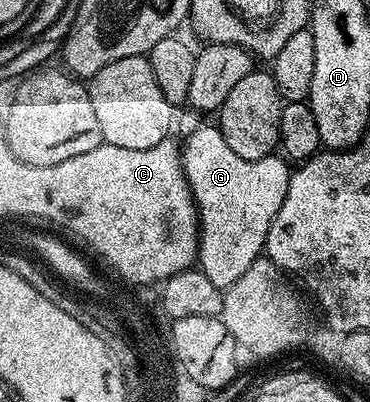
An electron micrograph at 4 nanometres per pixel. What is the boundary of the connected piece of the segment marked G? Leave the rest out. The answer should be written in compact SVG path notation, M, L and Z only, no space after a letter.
M213 123L198 128L181 145L182 169L198 209L197 267L223 290L241 278L244 270L263 255L276 210L288 194L291 165L281 155L259 160L240 158L224 142L222 129Z

